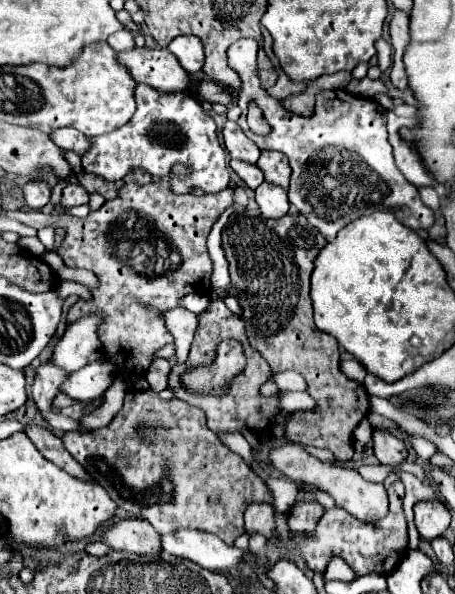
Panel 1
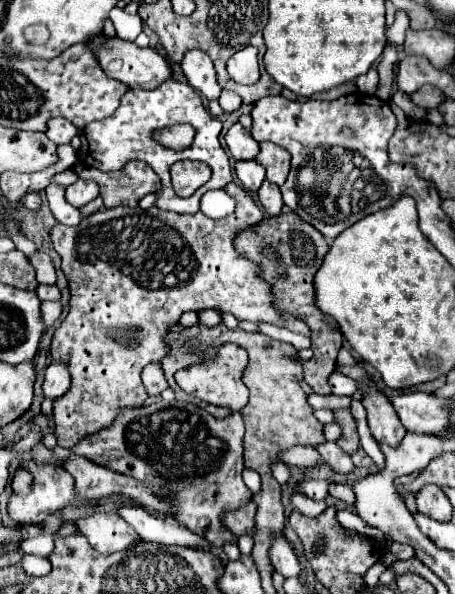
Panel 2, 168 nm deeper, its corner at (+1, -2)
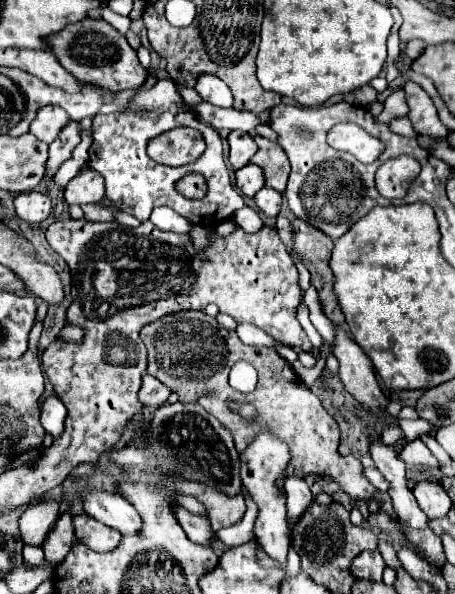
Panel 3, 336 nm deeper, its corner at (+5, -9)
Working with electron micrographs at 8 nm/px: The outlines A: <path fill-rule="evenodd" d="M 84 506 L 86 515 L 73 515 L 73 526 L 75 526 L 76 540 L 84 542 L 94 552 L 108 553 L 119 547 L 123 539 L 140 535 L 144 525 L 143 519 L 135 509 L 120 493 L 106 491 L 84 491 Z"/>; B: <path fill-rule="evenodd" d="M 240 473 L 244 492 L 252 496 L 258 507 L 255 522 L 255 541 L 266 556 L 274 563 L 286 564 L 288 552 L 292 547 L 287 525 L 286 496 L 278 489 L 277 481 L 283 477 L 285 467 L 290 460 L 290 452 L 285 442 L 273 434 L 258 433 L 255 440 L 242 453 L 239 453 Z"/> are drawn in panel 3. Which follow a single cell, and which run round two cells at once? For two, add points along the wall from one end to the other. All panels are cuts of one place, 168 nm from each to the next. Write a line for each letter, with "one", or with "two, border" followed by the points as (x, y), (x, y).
A: two, border (86, 515), (91, 515), (95, 519), (114, 527), (123, 538)
B: one

